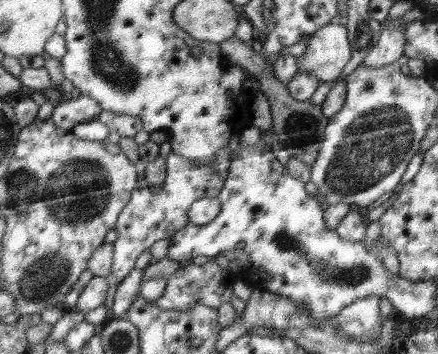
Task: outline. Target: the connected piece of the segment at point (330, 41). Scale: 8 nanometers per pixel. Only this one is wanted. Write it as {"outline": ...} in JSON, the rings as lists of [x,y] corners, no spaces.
{"outline":[[[334,22],[310,37],[303,58],[297,58],[297,72],[313,74],[321,84],[327,83],[340,75],[351,56],[348,29]]]}

